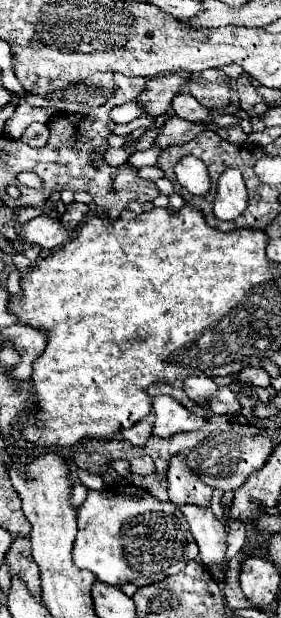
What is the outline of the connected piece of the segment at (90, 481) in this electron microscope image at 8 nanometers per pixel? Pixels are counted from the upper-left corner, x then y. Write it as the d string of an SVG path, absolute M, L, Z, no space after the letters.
M78 469L76 473L78 473L78 479L80 479L88 489L96 489L96 491L102 491L102 489L104 489L104 481L102 481L100 475L88 473L88 471L84 471L84 469Z

